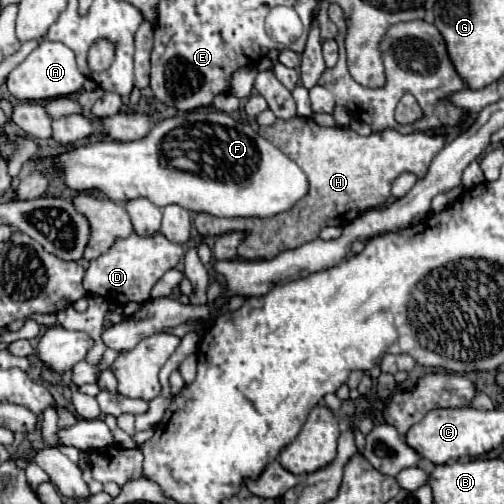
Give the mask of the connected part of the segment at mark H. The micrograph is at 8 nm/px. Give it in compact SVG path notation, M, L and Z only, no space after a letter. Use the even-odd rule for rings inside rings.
M299 116L291 120L277 120L271 126L261 126L259 134L275 144L307 174L309 192L291 210L271 218L215 218L211 214L197 214L195 228L201 236L221 236L233 230L249 230L249 240L239 246L239 256L245 260L271 260L287 248L297 248L319 238L319 230L325 226L345 226L359 212L387 204L393 180L403 172L413 172L423 178L429 162L445 142L443 136L425 132L403 136L393 128L371 136L359 136L349 128L325 128L311 118Z

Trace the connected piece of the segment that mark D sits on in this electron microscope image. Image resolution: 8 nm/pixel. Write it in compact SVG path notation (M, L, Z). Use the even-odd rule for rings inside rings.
M131 234L129 238L117 240L111 250L95 260L91 260L83 286L89 294L99 294L111 304L127 304L127 302L147 302L151 298L153 286L159 282L159 278L171 270L177 268L183 248L171 240L167 240L163 234L155 234L149 238L141 238L137 234Z

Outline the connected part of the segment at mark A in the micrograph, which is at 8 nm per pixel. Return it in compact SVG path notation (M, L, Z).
M43 40L17 68L7 76L7 88L17 100L45 100L57 96L69 96L83 88L85 76L79 72L75 54L61 42Z

